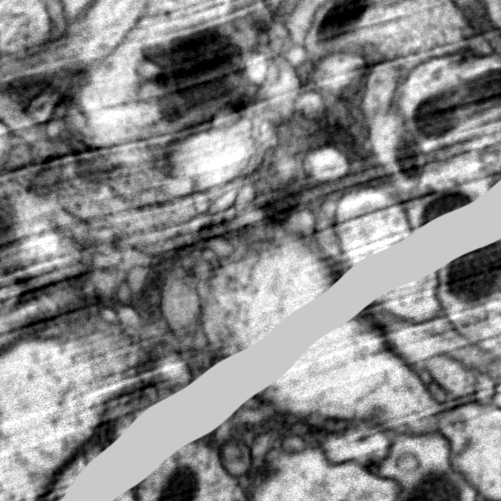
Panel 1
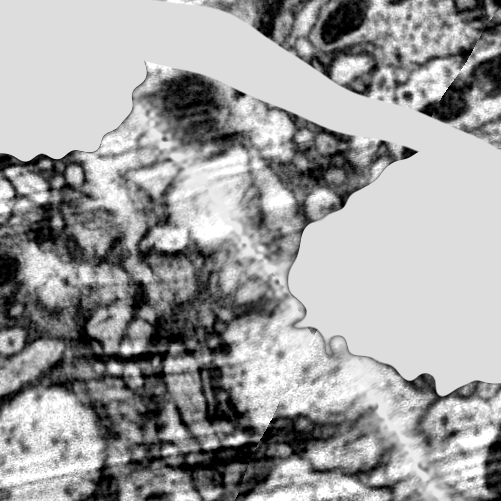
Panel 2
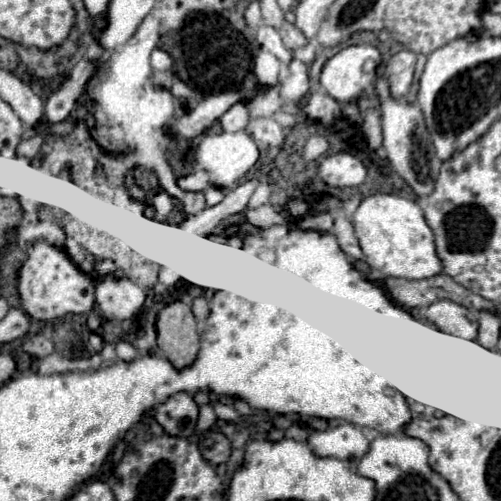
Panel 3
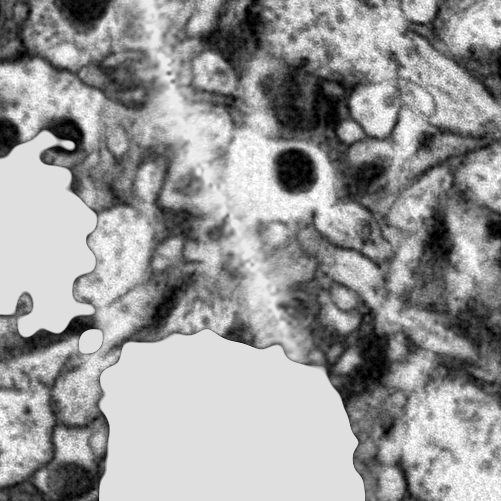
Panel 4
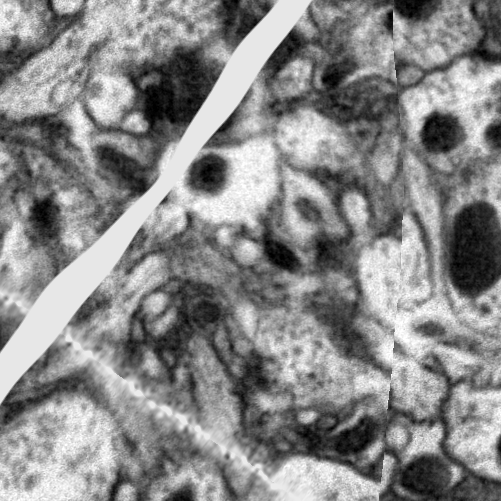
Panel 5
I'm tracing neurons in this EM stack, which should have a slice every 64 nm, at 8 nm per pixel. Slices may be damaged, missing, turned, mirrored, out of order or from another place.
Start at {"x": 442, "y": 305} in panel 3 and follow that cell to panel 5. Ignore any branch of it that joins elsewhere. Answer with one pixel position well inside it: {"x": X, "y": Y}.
{"x": 458, "y": 367}

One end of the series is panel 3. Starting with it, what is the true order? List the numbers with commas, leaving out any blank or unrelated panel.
3, 1, 2, 5, 4

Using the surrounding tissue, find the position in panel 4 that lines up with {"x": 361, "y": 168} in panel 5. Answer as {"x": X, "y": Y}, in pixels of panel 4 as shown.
{"x": 142, "y": 138}

